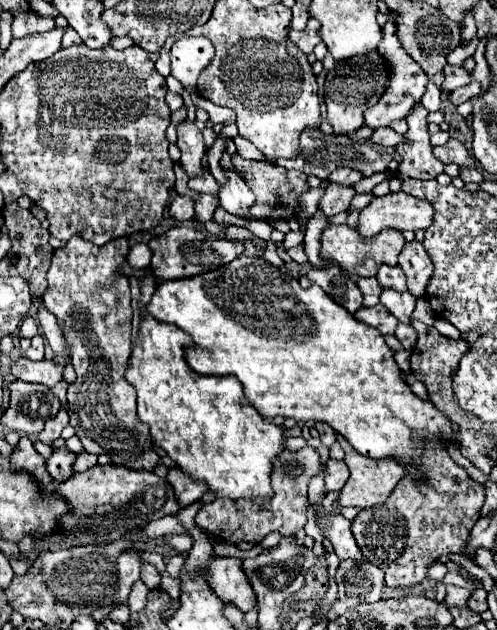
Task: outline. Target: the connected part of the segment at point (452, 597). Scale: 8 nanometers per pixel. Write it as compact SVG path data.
M446 585L446 598L444 598L444 602L446 602L448 608L452 608L452 606L460 606L462 608L462 606L466 606L468 596L470 596L470 590Z

